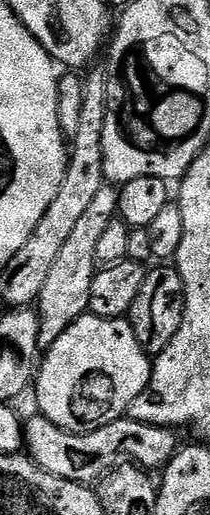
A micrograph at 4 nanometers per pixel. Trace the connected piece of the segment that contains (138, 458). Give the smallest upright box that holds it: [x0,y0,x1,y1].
[23,416,179,484]

